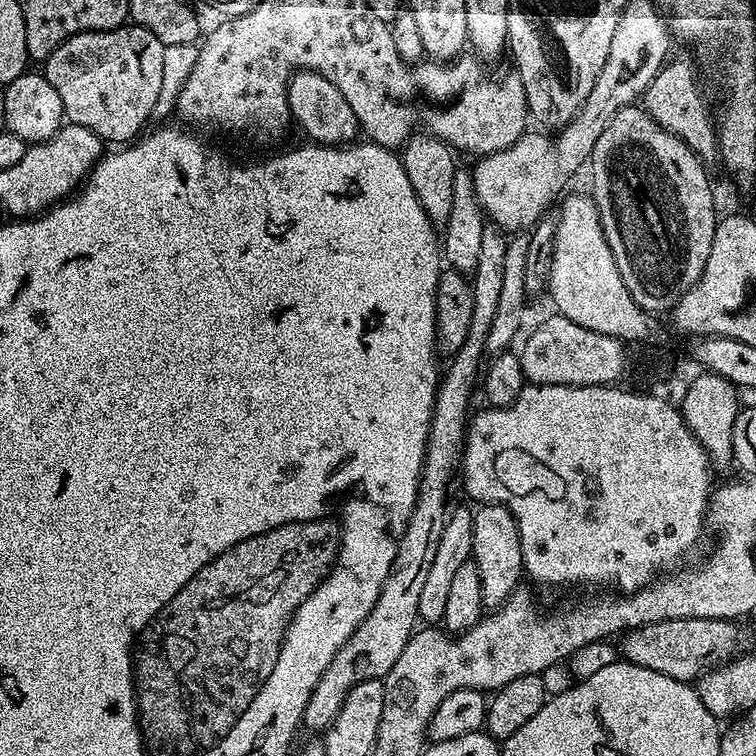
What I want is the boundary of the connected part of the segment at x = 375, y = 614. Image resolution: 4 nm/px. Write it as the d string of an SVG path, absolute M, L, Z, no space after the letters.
M485 226L482 230L482 243L476 270L470 276L472 293L474 293L474 314L470 318L470 334L466 334L466 342L462 342L459 350L449 359L452 361L449 362L448 368L446 364L440 382L436 386L436 401L432 411L432 421L430 422L428 441L426 442L426 454L424 455L424 465L420 471L420 485L414 502L414 510L410 514L408 525L404 528L400 543L396 545L394 562L390 566L390 574L386 574L386 582L378 594L378 602L374 602L370 614L366 614L366 618L358 626L358 630L354 630L354 634L350 634L350 638L342 646L342 650L338 650L338 654L334 654L330 666L326 666L322 678L318 678L318 686L314 686L314 690L310 694L310 702L306 702L302 724L305 729L308 727L312 731L309 733L323 733L332 725L338 710L342 710L342 702L346 702L346 694L350 694L350 690L354 690L354 686L358 686L358 682L379 680L387 676L390 666L394 666L394 662L398 662L398 654L402 654L406 642L410 639L412 633L417 631L418 621L420 620L419 598L421 597L422 586L426 585L426 576L430 571L435 547L438 546L440 531L443 530L446 519L446 509L444 510L444 507L448 504L448 479L455 472L457 475L458 472L458 463L462 458L462 447L466 435L466 423L470 416L468 406L472 402L472 391L475 388L477 391L478 381L482 376L482 360L480 364L480 358L483 359L486 354L484 351L486 334L490 334L490 322L494 322L494 313L498 310L498 294L502 290L502 285L504 285L504 263L506 263L508 241L509 237L496 226Z

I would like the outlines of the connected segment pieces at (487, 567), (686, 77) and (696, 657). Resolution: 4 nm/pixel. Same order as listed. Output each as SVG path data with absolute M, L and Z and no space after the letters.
M480 504L473 511L471 559L476 561L478 574L482 574L482 602L485 609L499 608L509 600L525 575L518 522L514 522L514 514L510 514L508 508L503 508L500 504Z
M669 59L644 91L642 107L652 115L654 122L658 122L658 126L686 142L686 146L690 146L690 150L694 150L701 160L711 162L718 156L718 124L713 109L712 112L708 109L708 100L700 89L700 80L696 77L697 65L693 61L692 64L688 60Z
M674 618L666 622L654 622L646 626L629 628L623 633L620 648L624 651L623 659L629 664L646 666L646 670L658 670L658 674L666 674L666 678L685 682L699 681L705 672L712 671L730 660L736 659L745 651L744 632L741 625L734 620L715 620L714 618Z

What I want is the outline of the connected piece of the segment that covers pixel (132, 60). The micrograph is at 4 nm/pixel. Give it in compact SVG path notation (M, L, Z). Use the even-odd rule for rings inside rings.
M129 23L105 32L74 34L43 61L42 74L48 79L50 86L58 90L67 123L94 130L94 134L98 134L98 138L109 145L124 146L135 141L145 131L144 123L153 119L154 102L158 102L158 93L162 90L163 53L164 44L158 42L158 38L150 34L150 30Z

